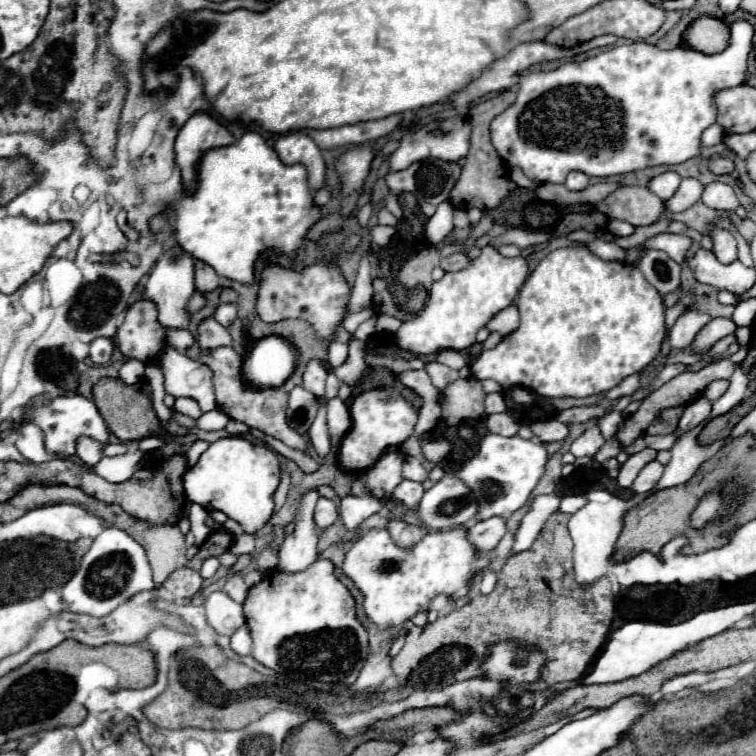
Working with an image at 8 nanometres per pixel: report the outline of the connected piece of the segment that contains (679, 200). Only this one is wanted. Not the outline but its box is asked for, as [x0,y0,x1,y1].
[664,177,704,213]

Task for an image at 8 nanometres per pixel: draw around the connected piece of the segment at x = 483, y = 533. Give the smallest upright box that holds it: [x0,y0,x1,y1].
[468,517,506,553]

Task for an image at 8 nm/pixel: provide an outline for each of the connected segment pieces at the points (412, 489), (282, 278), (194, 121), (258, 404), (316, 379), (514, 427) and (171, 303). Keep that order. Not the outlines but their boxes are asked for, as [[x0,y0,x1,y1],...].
[[394,481,424,509],[256,265,350,341],[176,111,234,189],[200,347,310,453],[302,361,328,401],[486,413,520,437],[142,247,196,329]]

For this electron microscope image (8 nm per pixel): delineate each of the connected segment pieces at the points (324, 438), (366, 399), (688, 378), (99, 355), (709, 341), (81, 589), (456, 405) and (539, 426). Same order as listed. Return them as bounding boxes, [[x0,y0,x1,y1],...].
[[308,405,330,457],[338,387,418,471],[616,359,736,437],[90,337,112,365],[690,317,736,355],[62,527,156,617],[442,377,484,425],[530,419,568,443]]

